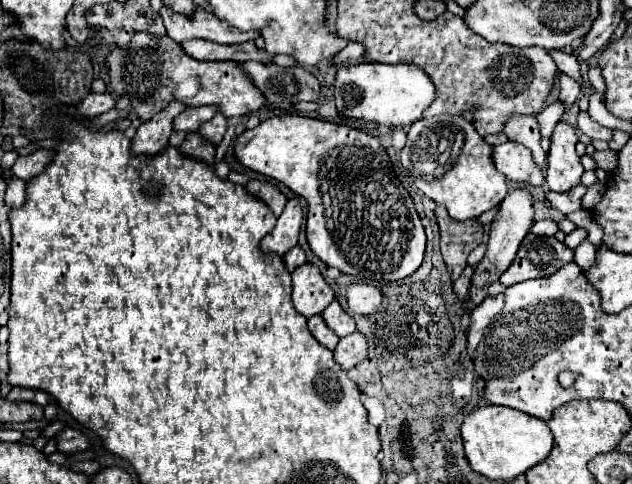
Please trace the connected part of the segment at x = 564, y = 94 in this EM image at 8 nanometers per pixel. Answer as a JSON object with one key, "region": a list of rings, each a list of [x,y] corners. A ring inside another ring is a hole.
{"region":[[[560,73],[560,95],[558,101],[564,105],[564,111],[570,111],[570,107],[576,103],[580,95],[580,83],[576,79],[572,79],[566,73]]]}

